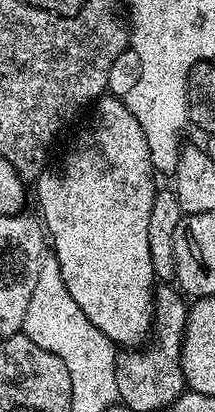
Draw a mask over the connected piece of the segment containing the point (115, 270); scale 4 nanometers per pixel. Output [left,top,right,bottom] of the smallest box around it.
[34,95,157,347]

